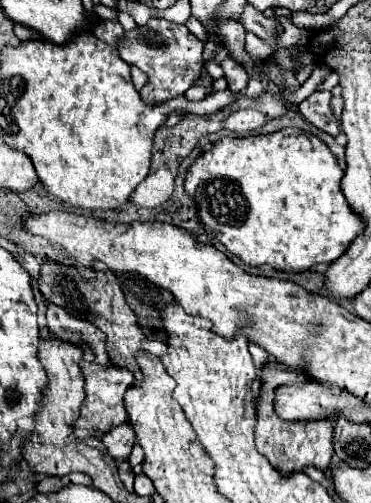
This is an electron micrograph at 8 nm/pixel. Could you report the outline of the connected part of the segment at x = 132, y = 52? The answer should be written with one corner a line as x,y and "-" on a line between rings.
150,19
144,27
124,31
118,41
120,59
128,65
136,65
148,75
148,83
140,89
140,97
148,105
166,103
178,95
184,95
194,85
204,67
202,49
204,43
192,35
186,25
176,25
166,19

